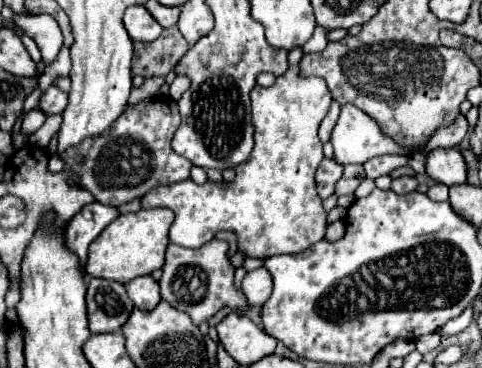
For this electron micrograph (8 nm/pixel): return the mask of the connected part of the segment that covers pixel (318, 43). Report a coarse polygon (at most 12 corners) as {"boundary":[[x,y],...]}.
{"boundary":[[315,29],[303,45],[303,53],[323,51],[327,45],[327,29]]}

